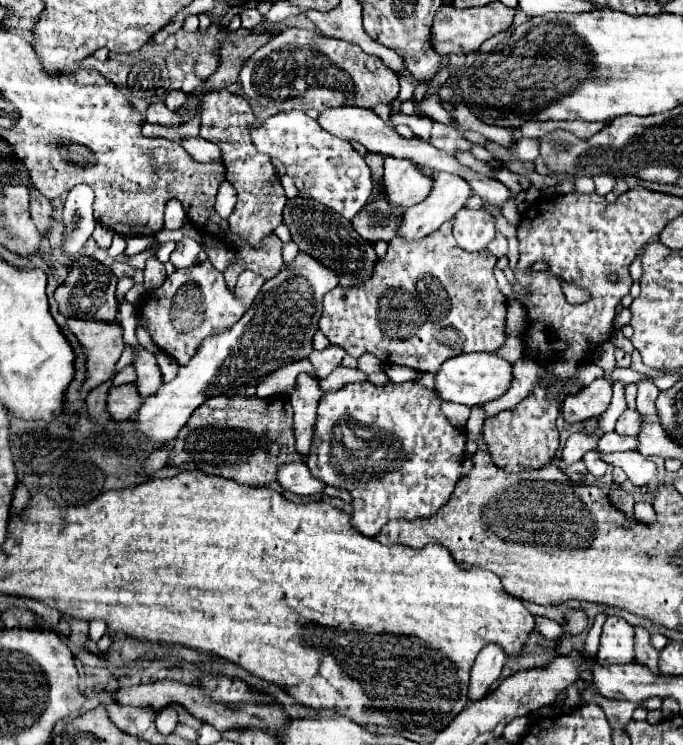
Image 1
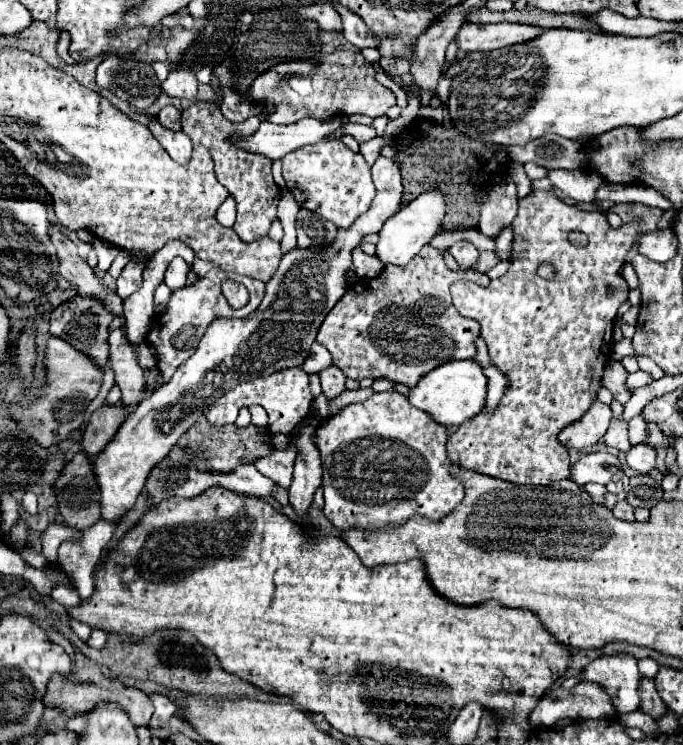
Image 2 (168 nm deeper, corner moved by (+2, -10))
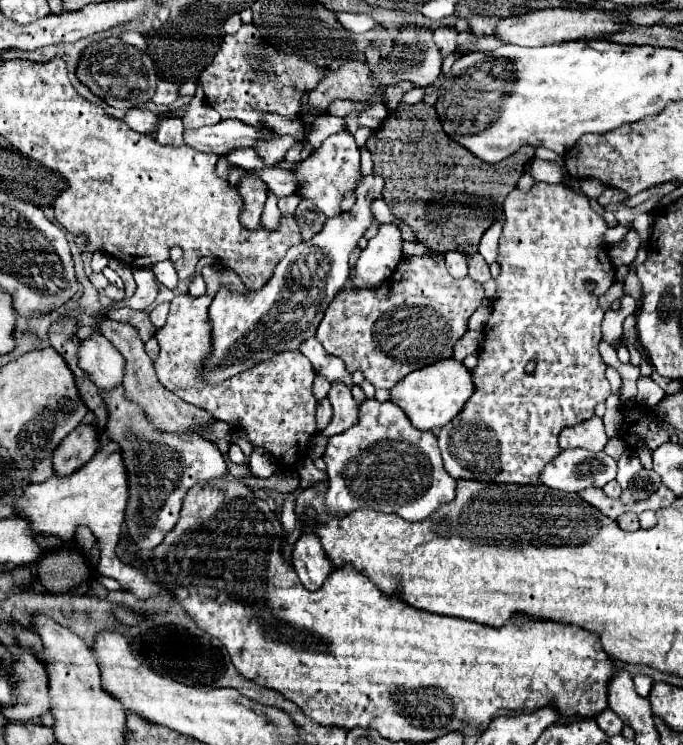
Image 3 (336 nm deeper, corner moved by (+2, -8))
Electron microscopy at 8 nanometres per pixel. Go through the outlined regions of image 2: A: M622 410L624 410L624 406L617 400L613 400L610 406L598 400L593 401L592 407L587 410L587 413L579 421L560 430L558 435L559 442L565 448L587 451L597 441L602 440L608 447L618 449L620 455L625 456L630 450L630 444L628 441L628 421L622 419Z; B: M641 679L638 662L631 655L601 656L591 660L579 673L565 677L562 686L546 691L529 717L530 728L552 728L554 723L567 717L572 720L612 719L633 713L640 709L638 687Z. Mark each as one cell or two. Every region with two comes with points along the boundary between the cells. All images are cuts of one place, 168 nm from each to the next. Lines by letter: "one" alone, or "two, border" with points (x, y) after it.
A: two, border (610, 406), (611, 417), (602, 439)
B: two, border (561, 686), (572, 687), (580, 681), (595, 682), (608, 696), (609, 702), (617, 716)

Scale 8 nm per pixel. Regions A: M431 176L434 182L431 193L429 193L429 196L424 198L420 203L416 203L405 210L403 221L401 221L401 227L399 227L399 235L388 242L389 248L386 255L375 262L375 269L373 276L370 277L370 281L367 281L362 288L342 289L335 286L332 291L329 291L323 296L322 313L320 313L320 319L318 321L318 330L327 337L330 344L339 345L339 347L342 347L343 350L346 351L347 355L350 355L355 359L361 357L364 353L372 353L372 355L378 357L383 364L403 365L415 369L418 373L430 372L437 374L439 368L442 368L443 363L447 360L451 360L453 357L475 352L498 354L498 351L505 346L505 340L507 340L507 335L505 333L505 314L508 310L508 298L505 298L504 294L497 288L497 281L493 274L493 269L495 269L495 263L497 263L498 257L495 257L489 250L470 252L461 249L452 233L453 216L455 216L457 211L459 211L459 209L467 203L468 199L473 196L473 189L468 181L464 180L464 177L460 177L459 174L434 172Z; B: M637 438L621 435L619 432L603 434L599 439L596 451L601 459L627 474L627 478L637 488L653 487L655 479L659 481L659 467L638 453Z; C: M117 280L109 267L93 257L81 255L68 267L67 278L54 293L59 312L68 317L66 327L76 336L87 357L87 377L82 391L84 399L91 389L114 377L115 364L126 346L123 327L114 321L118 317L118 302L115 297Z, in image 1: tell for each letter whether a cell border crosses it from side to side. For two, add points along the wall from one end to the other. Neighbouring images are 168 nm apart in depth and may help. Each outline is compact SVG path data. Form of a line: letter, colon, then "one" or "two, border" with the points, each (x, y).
A: two, border (451, 220), (445, 220), (432, 232), (416, 240), (407, 240), (398, 236)
B: two, border (635, 450), (616, 451), (601, 456)
C: two, border (68, 318), (85, 317), (113, 321)

